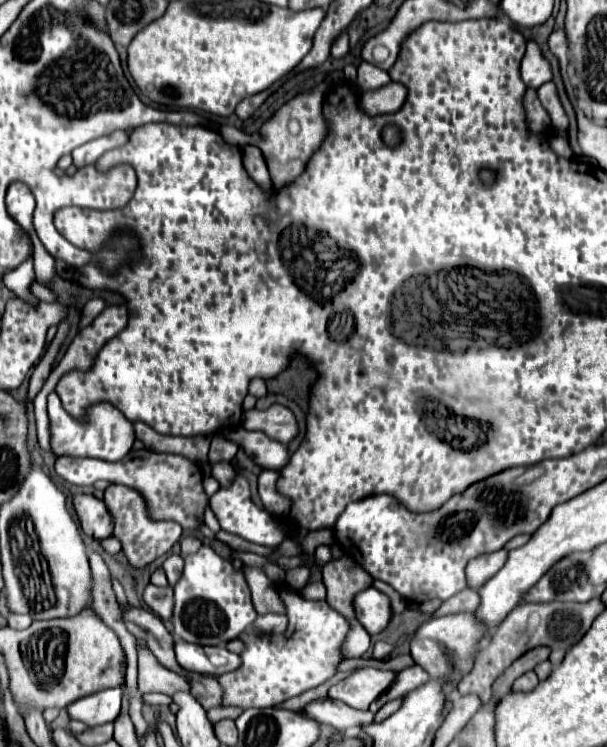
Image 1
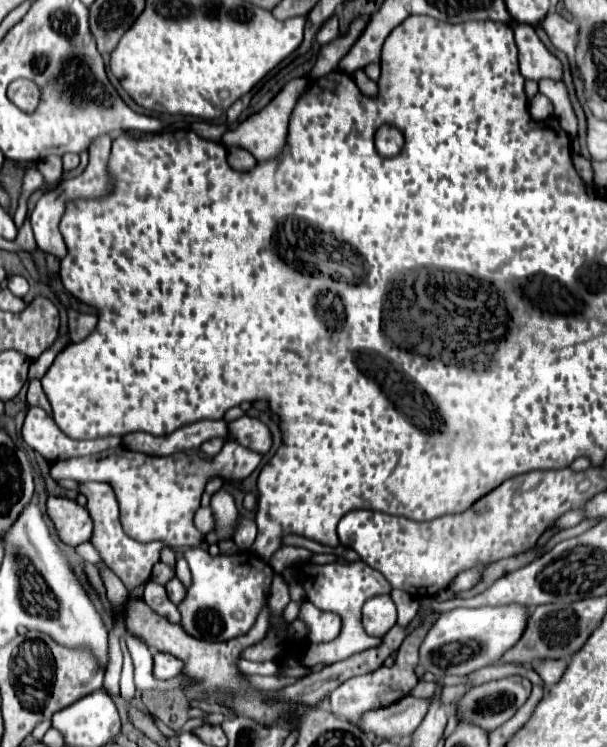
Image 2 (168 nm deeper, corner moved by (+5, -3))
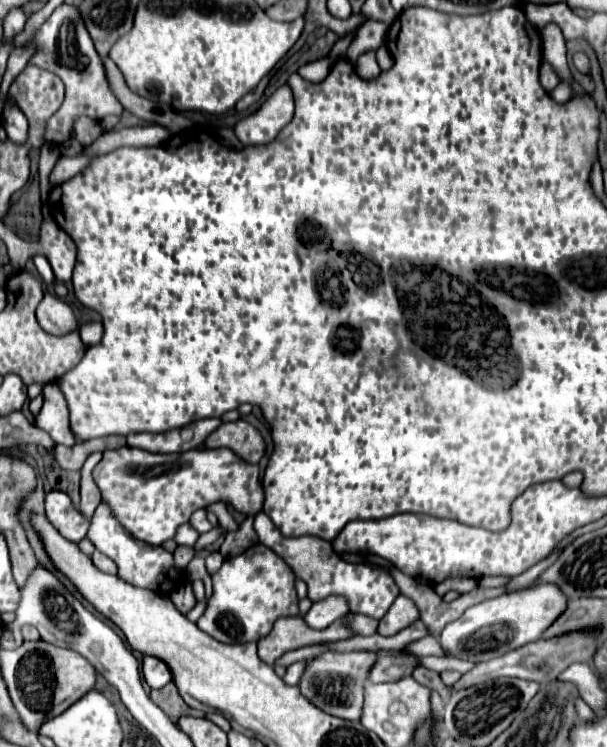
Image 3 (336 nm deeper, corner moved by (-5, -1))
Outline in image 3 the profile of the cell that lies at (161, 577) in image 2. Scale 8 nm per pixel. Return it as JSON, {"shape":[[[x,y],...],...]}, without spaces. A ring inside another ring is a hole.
{"shape":[[[176,547],[176,551],[174,551],[176,567],[180,567],[180,569],[186,569],[186,565],[190,563],[192,557],[194,557],[194,549],[192,547]]]}

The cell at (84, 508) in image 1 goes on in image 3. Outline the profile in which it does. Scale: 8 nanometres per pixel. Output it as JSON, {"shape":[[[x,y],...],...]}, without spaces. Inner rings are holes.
{"shape":[[[50,491],[44,499],[48,521],[72,543],[78,543],[86,537],[90,521],[72,505],[70,497],[62,491]]]}

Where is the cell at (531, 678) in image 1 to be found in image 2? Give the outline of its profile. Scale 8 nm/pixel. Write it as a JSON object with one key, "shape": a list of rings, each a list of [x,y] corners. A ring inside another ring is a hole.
{"shape":[[[518,675],[472,687],[460,701],[460,719],[494,731],[526,703],[530,689],[532,683]]]}

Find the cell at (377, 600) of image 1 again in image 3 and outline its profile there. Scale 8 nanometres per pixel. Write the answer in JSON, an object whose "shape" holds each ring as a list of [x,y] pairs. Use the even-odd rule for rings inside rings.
{"shape":[[[398,595],[392,603],[390,611],[380,619],[378,633],[380,635],[396,635],[398,631],[410,627],[414,621],[420,619],[420,611],[416,609],[416,603],[404,595]]]}

